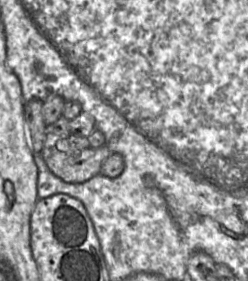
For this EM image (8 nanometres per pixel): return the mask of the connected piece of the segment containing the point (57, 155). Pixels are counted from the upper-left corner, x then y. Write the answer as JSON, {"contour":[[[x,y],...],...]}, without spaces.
{"contour":[[[46,126],[46,138],[41,153],[50,171],[67,183],[83,183],[100,174],[103,162],[113,154],[108,146],[74,151],[69,147],[68,139],[52,133],[49,126]]]}

